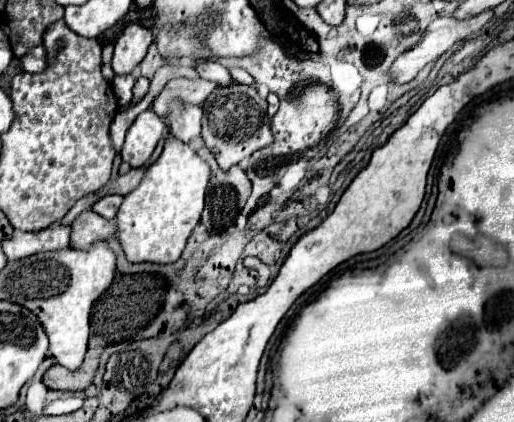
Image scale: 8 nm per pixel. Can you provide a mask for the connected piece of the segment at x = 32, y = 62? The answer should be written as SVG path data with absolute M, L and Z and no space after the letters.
M43 46L31 48L25 56L19 58L19 64L21 64L21 70L31 72L31 74L45 70L47 64L45 64L45 50L43 50Z

